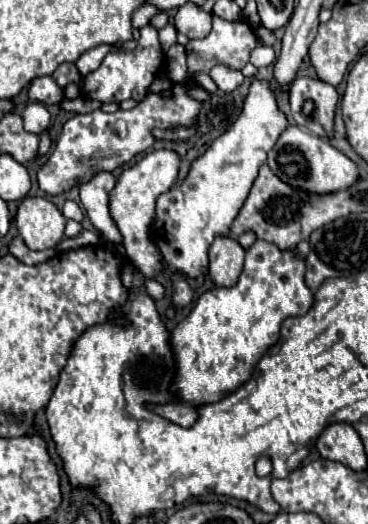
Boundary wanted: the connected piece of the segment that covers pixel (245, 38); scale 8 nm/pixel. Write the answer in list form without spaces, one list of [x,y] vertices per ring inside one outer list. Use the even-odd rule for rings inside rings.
[[[213,17],[213,29],[207,37],[203,39],[193,39],[185,45],[187,49],[187,67],[189,67],[189,75],[195,71],[205,71],[209,73],[209,69],[217,63],[229,65],[233,69],[241,69],[247,61],[249,61],[249,53],[257,47],[257,35],[255,31],[249,27],[249,23],[229,23],[221,17]]]

